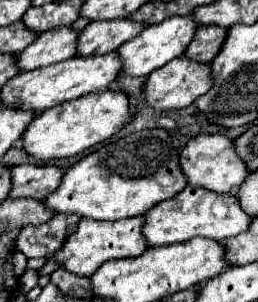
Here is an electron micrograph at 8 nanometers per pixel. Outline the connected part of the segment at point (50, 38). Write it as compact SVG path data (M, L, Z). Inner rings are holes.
M56 27L52 31L44 31L36 37L34 43L16 55L16 67L20 71L32 71L66 61L76 55L76 39L78 31L72 27Z

